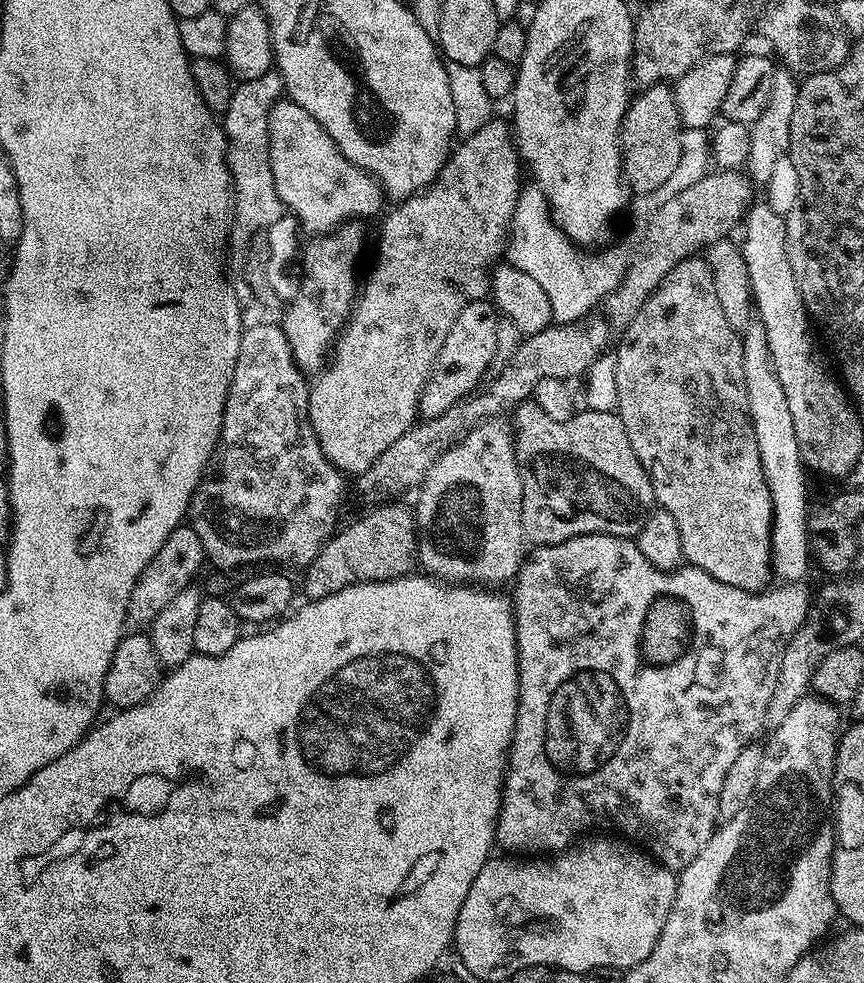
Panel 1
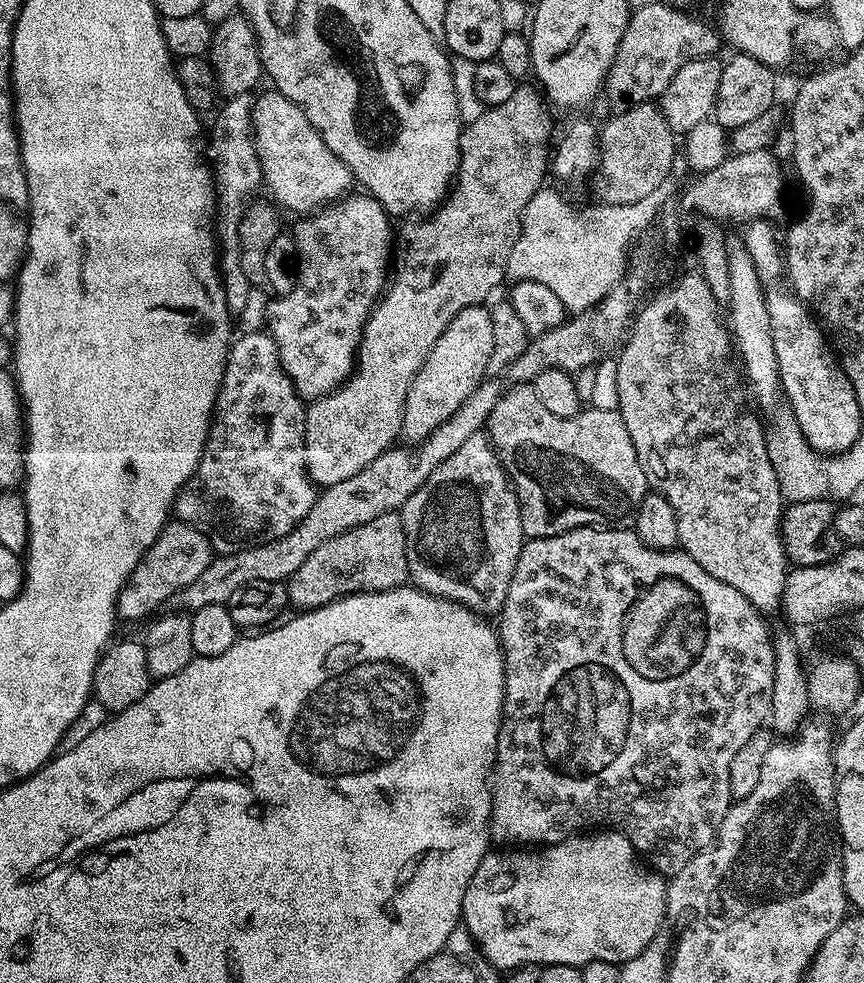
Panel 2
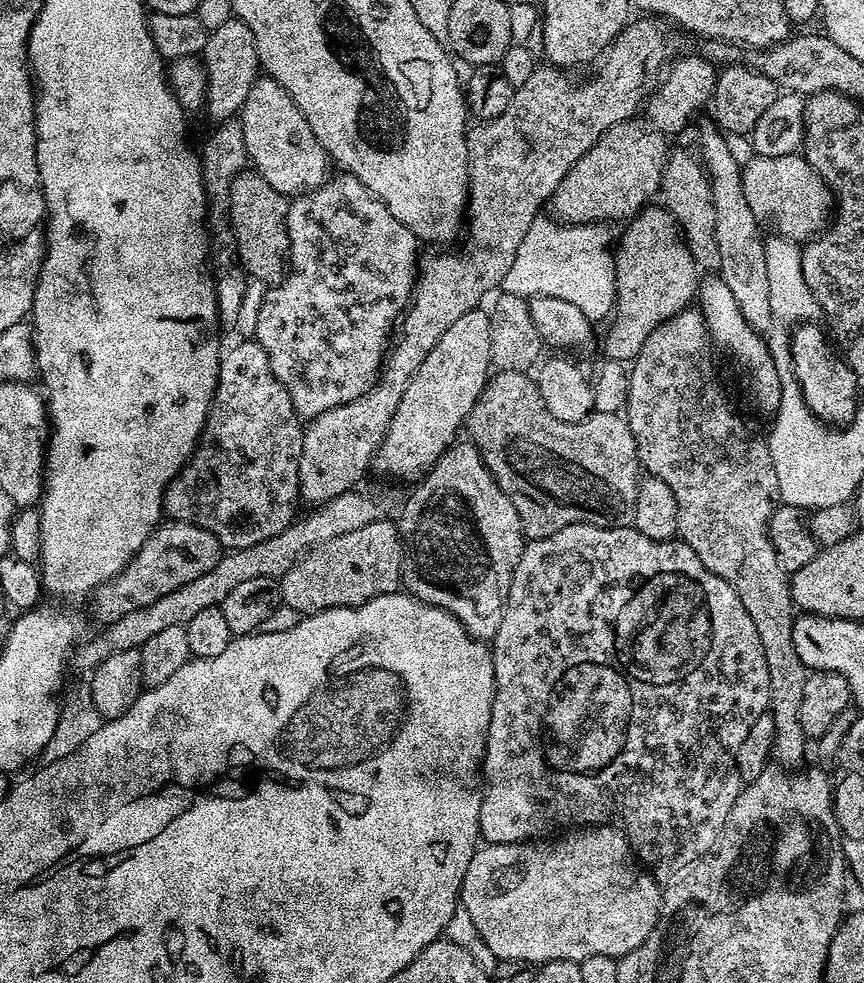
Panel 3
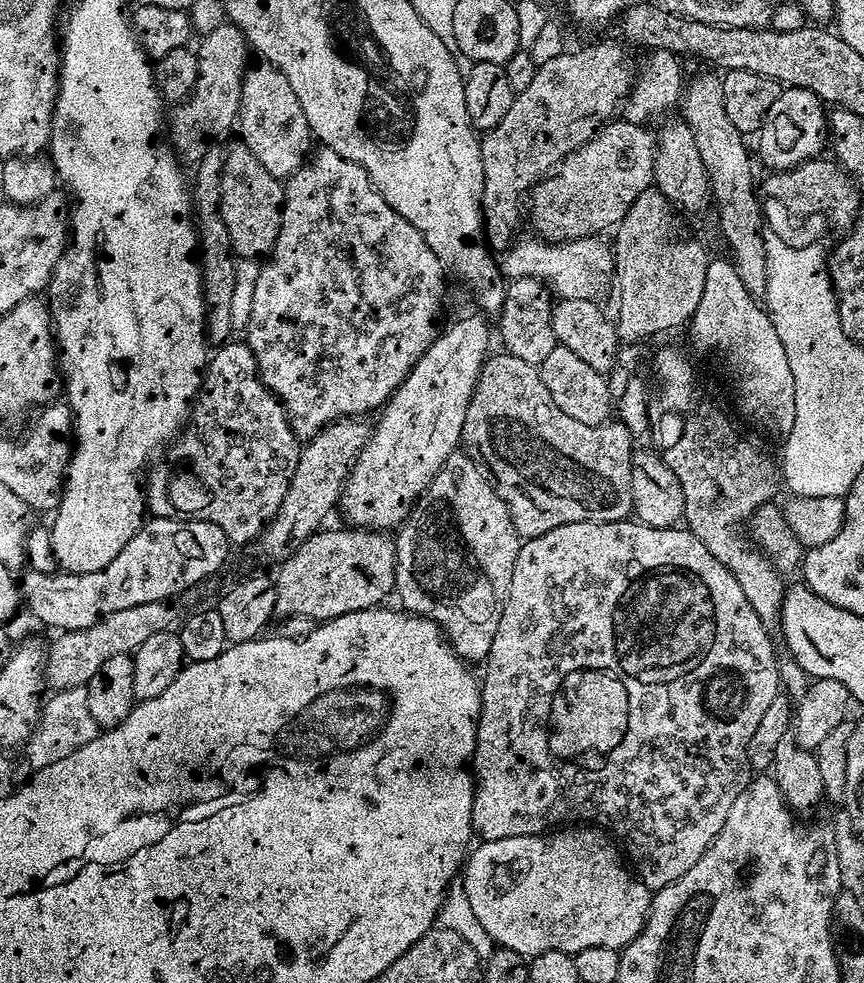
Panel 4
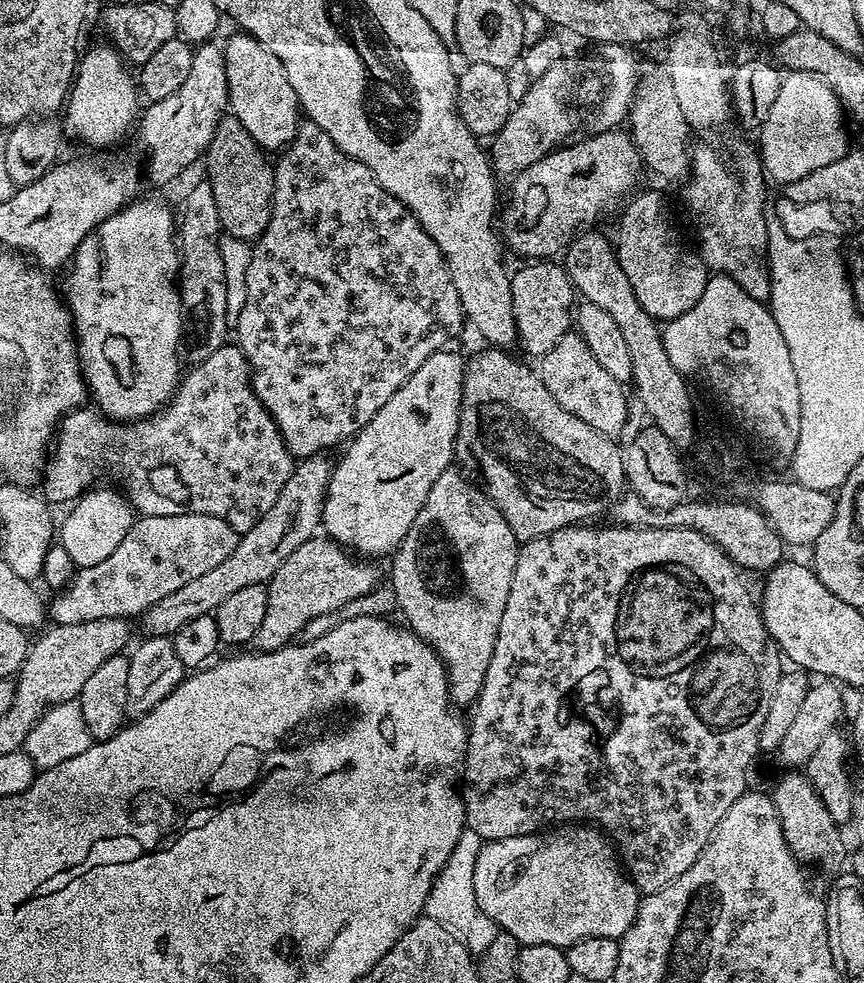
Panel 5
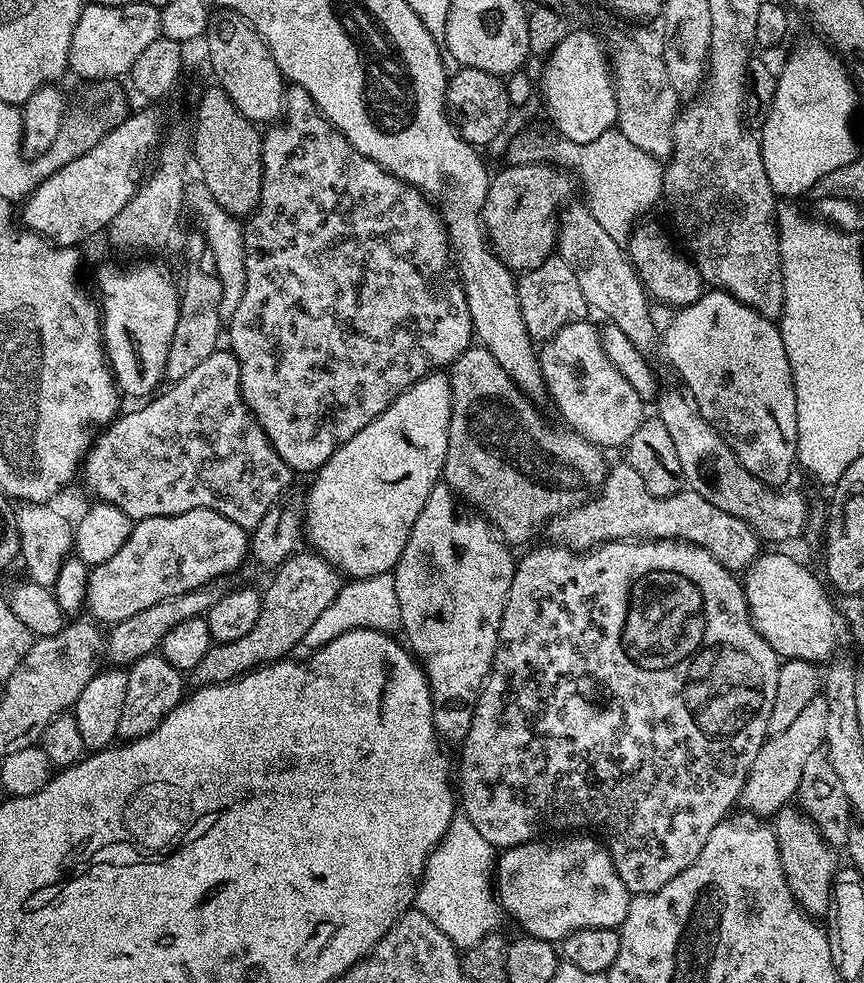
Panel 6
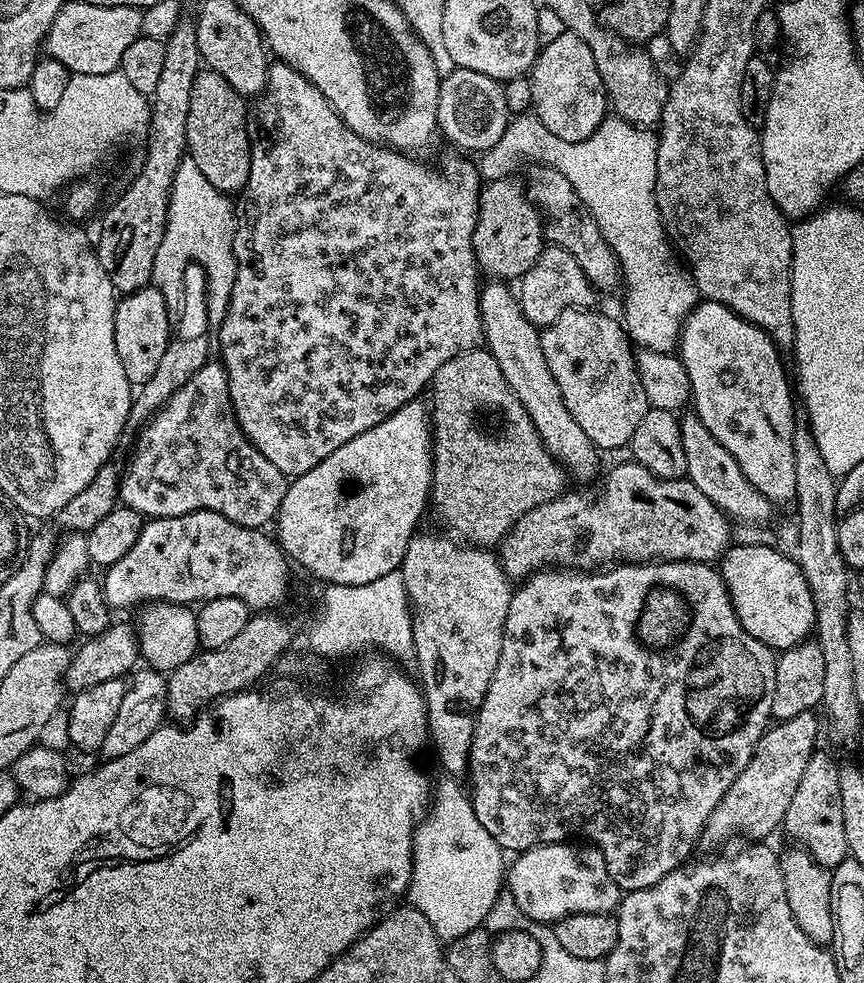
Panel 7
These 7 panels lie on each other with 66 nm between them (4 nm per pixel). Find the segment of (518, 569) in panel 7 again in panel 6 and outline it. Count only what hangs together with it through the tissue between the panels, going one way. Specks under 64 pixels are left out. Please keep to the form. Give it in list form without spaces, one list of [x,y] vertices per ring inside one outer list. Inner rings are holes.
[[[627,462],[613,463],[599,493],[582,506],[548,521],[547,532],[551,543],[578,553],[612,540],[686,540],[694,546],[705,548],[714,559],[722,562],[722,566],[737,574],[749,568],[762,552],[760,537],[749,524],[742,522],[742,518],[734,518],[734,514],[726,514],[718,510],[718,506],[710,506],[702,494],[691,490],[681,490],[673,496],[650,494],[638,470]]]

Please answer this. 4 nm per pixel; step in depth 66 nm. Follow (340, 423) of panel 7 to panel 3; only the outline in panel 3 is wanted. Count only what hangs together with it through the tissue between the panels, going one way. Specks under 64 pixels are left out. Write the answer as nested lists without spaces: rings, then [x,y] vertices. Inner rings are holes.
[[[343,170],[337,173],[289,203],[286,264],[290,271],[265,291],[254,337],[266,350],[272,372],[290,394],[297,416],[305,421],[371,390],[390,347],[394,325],[412,299],[418,275],[417,233],[398,222],[356,176]]]

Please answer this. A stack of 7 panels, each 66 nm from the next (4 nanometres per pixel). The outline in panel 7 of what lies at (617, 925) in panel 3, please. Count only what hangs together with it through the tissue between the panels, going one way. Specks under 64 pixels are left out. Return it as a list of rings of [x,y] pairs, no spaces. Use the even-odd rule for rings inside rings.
[[[561,842],[559,844],[540,844],[537,848],[528,848],[519,853],[511,861],[506,872],[506,888],[516,907],[521,913],[529,916],[529,921],[545,926],[555,925],[567,916],[583,912],[615,913],[622,899],[620,887],[610,878],[610,870],[606,870],[606,858],[596,848],[584,842]]]

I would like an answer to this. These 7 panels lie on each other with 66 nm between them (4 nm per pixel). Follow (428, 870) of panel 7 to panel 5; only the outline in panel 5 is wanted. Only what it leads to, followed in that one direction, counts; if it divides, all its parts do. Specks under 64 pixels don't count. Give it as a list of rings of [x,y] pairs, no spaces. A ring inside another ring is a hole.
[[[466,830],[460,835],[450,858],[436,875],[423,910],[427,919],[438,922],[442,930],[454,934],[454,938],[458,938],[458,942],[462,942],[462,946],[466,946],[473,954],[484,952],[486,946],[494,942],[498,931],[496,923],[478,906],[478,898],[474,898],[474,862],[478,862],[481,847],[482,841],[478,834]]]

